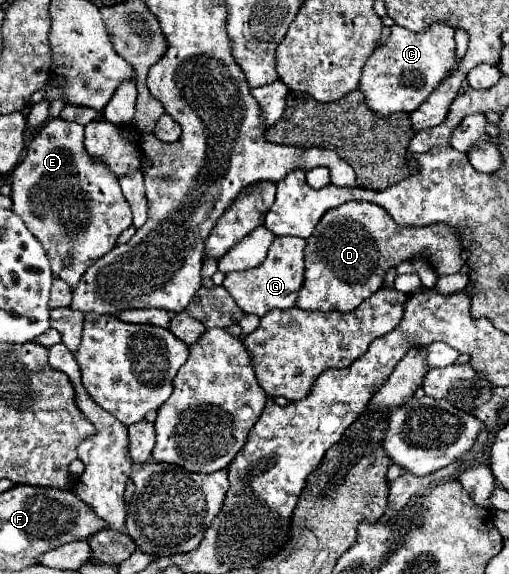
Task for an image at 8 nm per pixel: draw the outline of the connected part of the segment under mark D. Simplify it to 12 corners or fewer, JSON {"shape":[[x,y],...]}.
{"shape":[[351,201],[307,239],[295,305],[353,311],[403,261],[459,273],[455,231]]}

